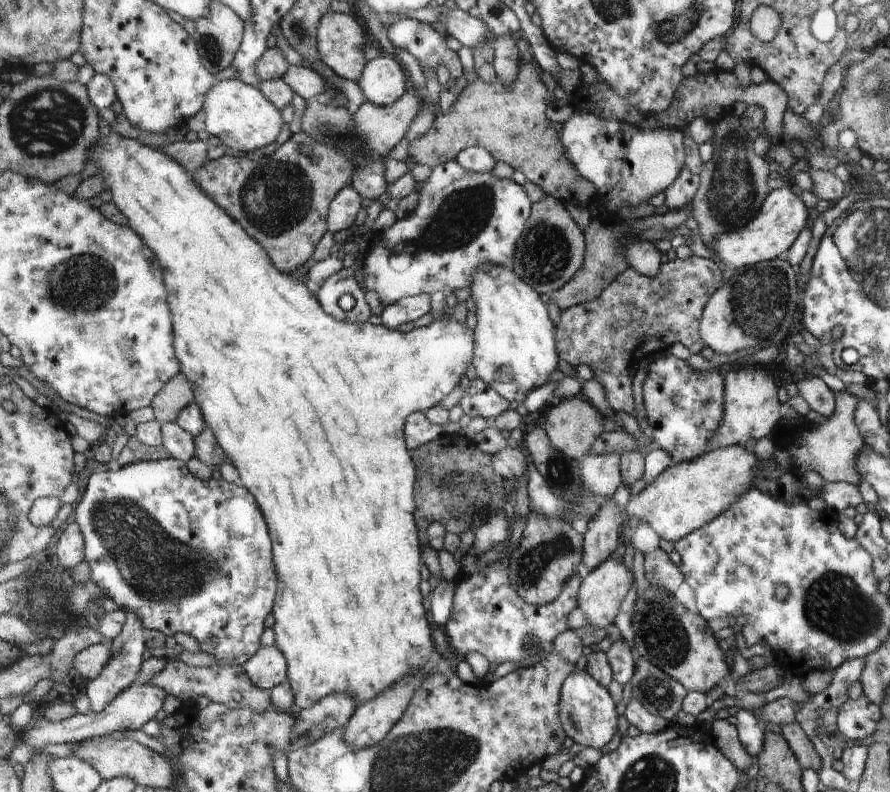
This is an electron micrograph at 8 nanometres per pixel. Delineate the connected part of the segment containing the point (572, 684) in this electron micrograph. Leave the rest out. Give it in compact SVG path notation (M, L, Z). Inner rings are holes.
M575 670L563 685L561 700L560 714L563 728L574 742L596 749L610 742L610 738L616 732L618 714L614 704L615 698L607 687L596 682L586 670Z

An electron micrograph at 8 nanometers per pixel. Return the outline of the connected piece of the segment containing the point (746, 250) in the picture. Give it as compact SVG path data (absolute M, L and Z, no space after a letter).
M778 188L768 193L760 210L744 228L734 232L718 232L718 238L712 242L710 250L717 261L726 266L732 265L736 270L742 266L754 266L759 262L774 261L781 258L795 241L800 233L806 229L810 212L806 210L804 202L788 188Z

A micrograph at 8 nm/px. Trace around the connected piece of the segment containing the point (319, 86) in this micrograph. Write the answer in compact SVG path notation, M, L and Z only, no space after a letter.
M290 65L282 78L290 86L290 90L294 94L302 96L304 100L316 98L327 89L327 81L324 76L310 67Z

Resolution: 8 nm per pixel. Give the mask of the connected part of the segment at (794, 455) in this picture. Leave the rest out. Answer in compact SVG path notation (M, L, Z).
M848 391L833 393L836 399L835 411L828 420L824 420L824 424L819 426L806 424L800 436L782 437L779 435L775 439L787 448L794 465L792 473L802 475L806 470L814 470L814 472L819 472L825 481L843 482L858 487L863 478L856 472L856 456L865 444L854 418L859 398L852 396Z

